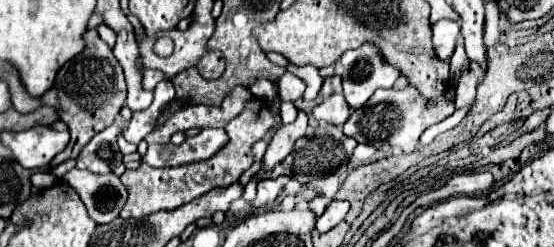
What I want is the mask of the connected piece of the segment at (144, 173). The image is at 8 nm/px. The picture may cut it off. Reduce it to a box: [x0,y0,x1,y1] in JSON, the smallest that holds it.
[120,97,274,218]

